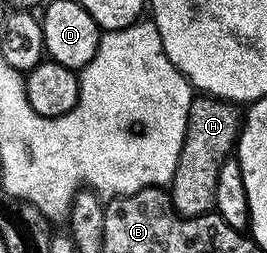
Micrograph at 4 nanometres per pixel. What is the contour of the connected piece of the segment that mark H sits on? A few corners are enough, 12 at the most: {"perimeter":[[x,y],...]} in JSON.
{"perimeter":[[194,97],[171,187],[182,218],[216,211],[242,111]]}

